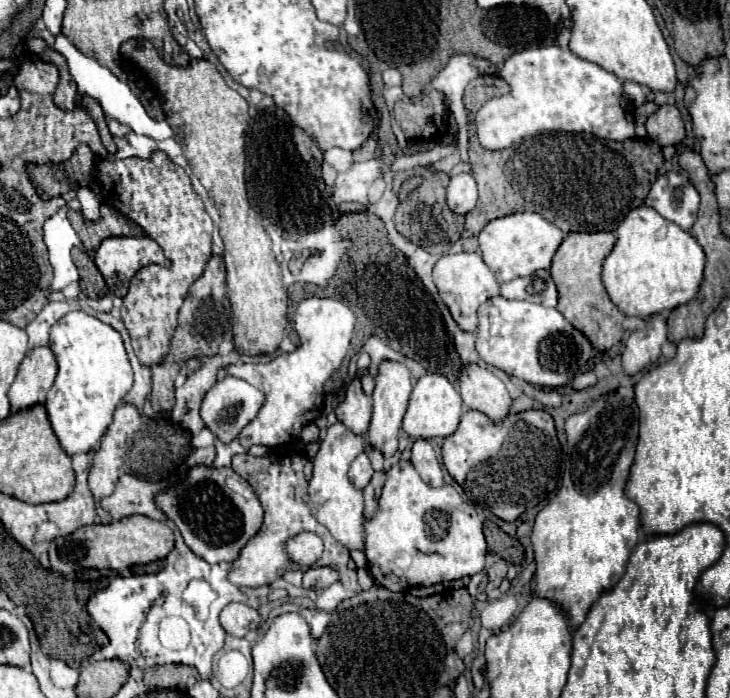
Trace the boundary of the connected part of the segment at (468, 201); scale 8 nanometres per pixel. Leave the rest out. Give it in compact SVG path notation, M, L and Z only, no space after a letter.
M458 174L448 184L448 208L456 214L468 214L478 202L478 190L472 174Z

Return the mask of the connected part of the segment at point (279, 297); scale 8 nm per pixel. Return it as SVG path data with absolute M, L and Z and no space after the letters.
M128 40L122 44L120 52L146 70L148 78L156 84L166 116L170 118L172 114L178 114L184 120L184 128L178 128L182 134L182 144L177 142L175 132L174 136L162 138L162 142L140 136L136 132L130 132L124 138L114 138L114 142L118 144L118 148L134 148L134 156L140 158L148 158L152 150L160 148L170 156L172 162L180 164L190 174L194 188L204 200L206 212L210 214L214 224L218 226L222 218L220 236L224 240L226 288L232 307L236 350L248 356L274 354L288 326L288 296L282 286L282 270L278 262L288 263L289 269L293 270L290 272L296 275L302 268L306 250L305 244L299 243L298 232L285 234L276 223L264 216L260 218L260 214L254 212L248 202L244 184L244 132L248 126L248 102L224 82L222 74L208 60L192 60L186 68L170 66L158 56L148 40Z

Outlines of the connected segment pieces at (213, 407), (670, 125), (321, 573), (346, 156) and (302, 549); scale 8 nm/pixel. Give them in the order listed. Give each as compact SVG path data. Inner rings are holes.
M226 376L224 380L216 382L212 386L212 390L208 390L208 394L204 396L200 414L204 424L222 440L222 442L232 442L234 438L238 438L238 434L242 432L242 428L252 422L252 418L256 418L256 414L260 412L260 406L264 404L264 394L250 386L248 382L234 378L234 376Z
M660 106L654 114L646 120L648 138L658 142L660 146L678 144L684 138L684 124L682 116L676 106Z
M308 568L304 572L302 586L304 588L314 588L314 590L324 590L330 584L338 582L338 578L340 578L338 572L332 570L332 568Z
M330 148L324 152L324 162L328 162L336 172L346 172L352 166L352 152L342 148Z
M302 532L302 534L294 536L292 540L288 540L286 546L288 546L290 560L302 568L312 566L322 554L322 540L310 532Z

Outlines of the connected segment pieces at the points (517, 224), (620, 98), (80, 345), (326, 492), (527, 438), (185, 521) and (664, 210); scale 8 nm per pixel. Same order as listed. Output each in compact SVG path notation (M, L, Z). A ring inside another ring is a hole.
M516 212L496 218L488 222L488 226L478 236L482 258L492 268L498 282L508 282L516 276L528 276L540 268L550 268L562 240L564 232L556 224L548 222L542 214L532 212Z
M560 46L522 50L510 56L500 76L510 84L510 92L484 102L476 114L478 140L486 150L504 150L520 138L544 132L586 132L604 140L634 138L634 118L626 118L622 80L602 66L574 56Z
M68 312L50 330L58 376L48 392L46 412L68 456L90 452L112 424L112 412L132 388L132 368L120 332L86 312Z
M336 422L334 426L328 428L326 438L320 442L318 454L312 460L314 462L314 476L308 486L312 514L348 550L354 550L354 548L364 550L364 526L360 524L364 500L360 496L360 490L356 490L348 480L348 468L360 452L364 452L362 436L352 434L352 430L348 430L342 422Z
M468 410L462 416L456 432L444 438L442 460L472 502L488 506L504 522L514 522L556 488L560 444L554 420L544 410L510 414L498 424L482 416L478 410Z
M196 466L186 474L180 486L158 494L156 502L164 514L176 522L188 548L208 564L234 562L262 526L264 510L256 492L232 468Z
M666 172L660 174L650 186L644 204L652 206L658 214L678 224L680 228L690 230L698 214L700 194L696 192L686 174Z

